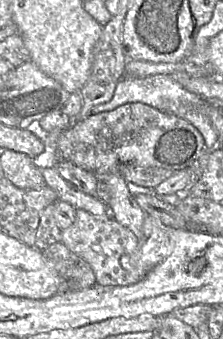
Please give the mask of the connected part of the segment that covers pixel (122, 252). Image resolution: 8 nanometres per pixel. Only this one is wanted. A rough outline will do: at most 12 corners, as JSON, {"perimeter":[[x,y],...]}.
{"perimeter":[[75,211],[61,243],[90,265],[96,285],[143,276],[129,259],[138,236],[113,218]]}

